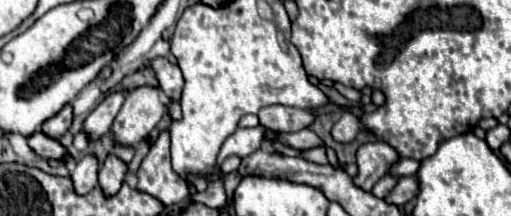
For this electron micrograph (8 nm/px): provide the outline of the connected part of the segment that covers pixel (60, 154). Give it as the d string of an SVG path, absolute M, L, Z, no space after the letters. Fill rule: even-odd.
M37 131L35 135L31 135L31 137L27 139L27 143L29 143L29 147L31 147L37 155L41 155L41 157L45 157L45 159L57 159L57 161L61 161L61 159L69 153L59 141L55 141L55 139L43 135L41 131Z

